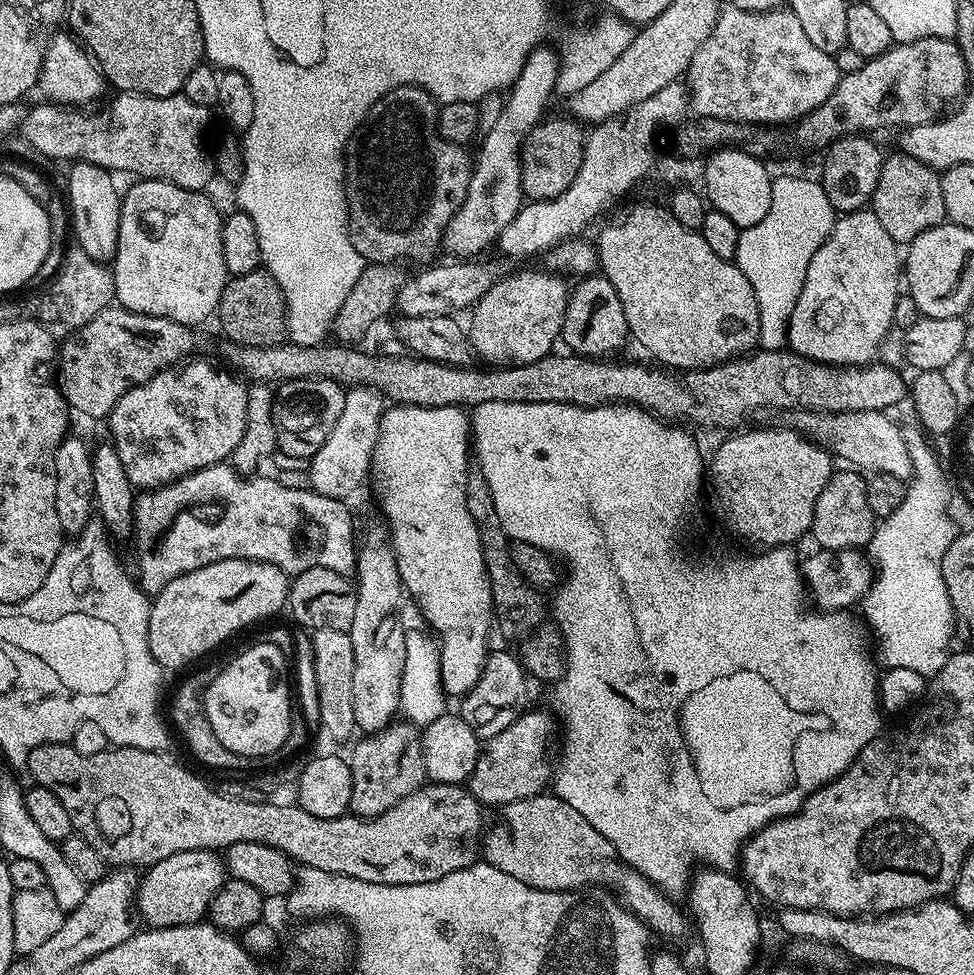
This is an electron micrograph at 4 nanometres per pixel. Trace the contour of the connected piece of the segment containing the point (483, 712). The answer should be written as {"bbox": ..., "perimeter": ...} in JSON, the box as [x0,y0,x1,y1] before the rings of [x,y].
{"bbox":[458,651,529,738],"perimeter":[[[489,651],[484,658],[484,669],[474,682],[472,689],[459,701],[458,714],[474,730],[477,736],[487,738],[494,734],[502,734],[506,726],[514,723],[526,711],[524,703],[528,700],[529,677],[524,671],[524,665],[515,655],[508,652]]]}

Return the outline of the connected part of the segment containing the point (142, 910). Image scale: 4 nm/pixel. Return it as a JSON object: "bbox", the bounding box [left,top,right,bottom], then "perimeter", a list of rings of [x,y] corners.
{"bbox":[134,848,226,928],"perimeter":[[[206,848],[174,854],[151,865],[145,872],[148,873],[139,877],[134,904],[139,919],[144,919],[148,928],[173,928],[203,921],[211,909],[212,899],[226,884],[223,859],[215,851]]]}

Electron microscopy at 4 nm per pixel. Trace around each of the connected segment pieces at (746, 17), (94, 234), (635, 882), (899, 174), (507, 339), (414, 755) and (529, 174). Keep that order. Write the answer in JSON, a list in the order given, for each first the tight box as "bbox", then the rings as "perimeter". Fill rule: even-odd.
[{"bbox":[686,6,841,126],"perimeter":[[[781,6],[770,12],[751,12],[750,10],[725,7],[721,11],[719,18],[717,18],[712,33],[702,42],[702,46],[698,46],[698,50],[690,62],[686,73],[686,87],[690,97],[691,111],[693,113],[697,112],[695,114],[697,117],[709,120],[733,120],[739,124],[788,126],[799,120],[801,116],[806,115],[806,113],[814,111],[818,106],[822,106],[822,102],[826,102],[826,98],[830,98],[830,94],[834,94],[834,86],[838,86],[840,77],[841,73],[836,65],[836,57],[818,50],[818,46],[814,46],[814,42],[810,42],[810,38],[806,38],[806,30],[802,30],[798,18],[794,18],[794,14],[787,7]]]},{"bbox":[66,160,121,262],"perimeter":[[[81,160],[73,163],[68,172],[68,196],[66,207],[70,213],[70,232],[76,235],[75,243],[90,258],[108,262],[115,257],[118,246],[118,222],[120,221],[121,189],[116,189],[113,173]]]},{"bbox":[482,794,690,936],"perimeter":[[[558,794],[548,795],[531,796],[503,805],[504,820],[508,824],[496,824],[493,828],[491,825],[482,836],[482,860],[488,863],[485,865],[489,869],[504,872],[510,878],[518,878],[518,882],[526,886],[547,892],[575,893],[580,890],[576,888],[588,888],[591,884],[601,884],[602,887],[609,888],[616,895],[613,897],[653,933],[658,932],[662,936],[684,936],[688,928],[690,932],[690,920],[681,905],[680,909],[678,905],[671,904],[664,897],[667,895],[651,880],[647,880],[637,868],[625,864],[614,850],[612,840],[601,835],[599,828],[595,828],[592,821],[584,818],[574,806]]]},{"bbox":[870,152,945,246],"perimeter":[[[893,152],[893,156],[888,154],[884,157],[882,174],[878,174],[878,186],[874,186],[870,210],[878,222],[882,222],[882,227],[894,243],[907,246],[914,238],[918,238],[918,234],[945,223],[941,173],[910,158],[905,152]]]},{"bbox":[466,268,570,366],"perimeter":[[[528,268],[525,272],[516,272],[513,276],[501,275],[486,294],[471,309],[472,325],[466,331],[472,341],[472,350],[484,362],[496,366],[529,364],[538,362],[538,358],[549,355],[562,336],[564,315],[568,305],[570,284],[563,275],[552,270],[539,272]]]},{"bbox":[350,722,425,816],"perimeter":[[[393,722],[379,734],[368,734],[351,745],[352,793],[350,809],[355,815],[381,816],[425,783],[421,729],[407,722]],[[357,743],[357,744],[356,744]],[[356,744],[356,745],[355,745]]]},{"bbox":[520,114,585,201],"perimeter":[[[567,114],[549,115],[530,130],[520,151],[522,190],[529,201],[558,198],[578,178],[584,157],[585,125]]]}]

